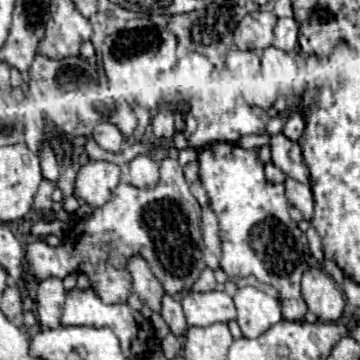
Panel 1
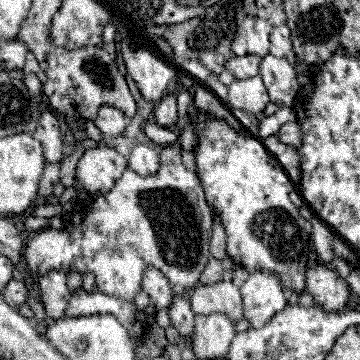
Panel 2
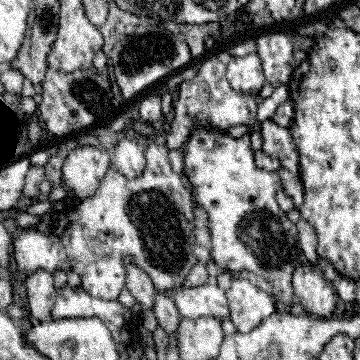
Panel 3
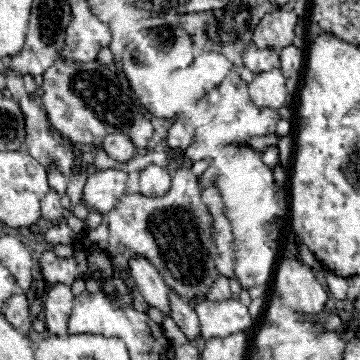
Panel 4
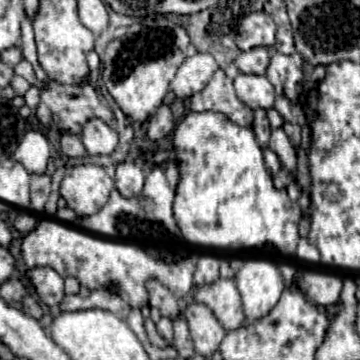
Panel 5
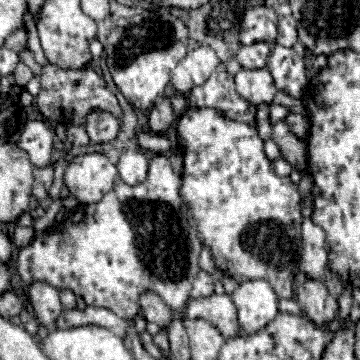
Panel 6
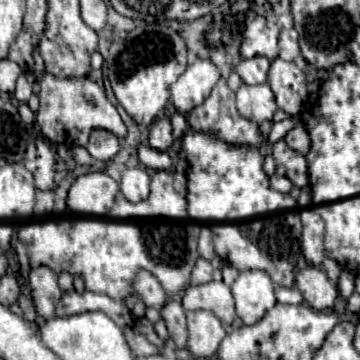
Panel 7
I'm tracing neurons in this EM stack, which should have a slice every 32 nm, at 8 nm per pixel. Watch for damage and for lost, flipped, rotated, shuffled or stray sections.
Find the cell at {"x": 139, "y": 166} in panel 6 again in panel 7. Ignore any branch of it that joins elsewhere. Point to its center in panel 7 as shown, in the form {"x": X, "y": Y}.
{"x": 135, "y": 185}

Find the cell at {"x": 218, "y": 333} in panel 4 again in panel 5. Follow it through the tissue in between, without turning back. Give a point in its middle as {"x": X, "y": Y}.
{"x": 223, "y": 298}

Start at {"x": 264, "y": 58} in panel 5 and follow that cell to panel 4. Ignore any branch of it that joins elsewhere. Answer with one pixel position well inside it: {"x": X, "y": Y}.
{"x": 258, "y": 60}

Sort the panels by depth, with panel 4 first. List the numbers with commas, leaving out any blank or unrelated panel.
4, 1, 3, 2, 7, 6, 5

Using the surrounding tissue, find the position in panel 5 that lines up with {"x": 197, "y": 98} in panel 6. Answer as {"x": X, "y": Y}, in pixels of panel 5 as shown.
{"x": 196, "y": 105}

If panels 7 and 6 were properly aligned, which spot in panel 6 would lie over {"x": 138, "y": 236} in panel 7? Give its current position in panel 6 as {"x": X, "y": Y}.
{"x": 139, "y": 252}

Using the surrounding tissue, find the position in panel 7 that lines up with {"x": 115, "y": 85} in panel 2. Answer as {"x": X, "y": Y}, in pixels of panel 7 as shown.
{"x": 105, "y": 113}

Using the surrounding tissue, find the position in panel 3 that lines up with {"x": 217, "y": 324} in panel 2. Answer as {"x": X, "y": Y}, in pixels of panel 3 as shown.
{"x": 205, "y": 327}

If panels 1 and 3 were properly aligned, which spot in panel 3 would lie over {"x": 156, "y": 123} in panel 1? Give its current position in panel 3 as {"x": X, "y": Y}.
{"x": 143, "y": 109}

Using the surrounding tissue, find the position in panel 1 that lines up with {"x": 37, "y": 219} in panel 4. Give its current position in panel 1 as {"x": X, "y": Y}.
{"x": 27, "y": 212}

